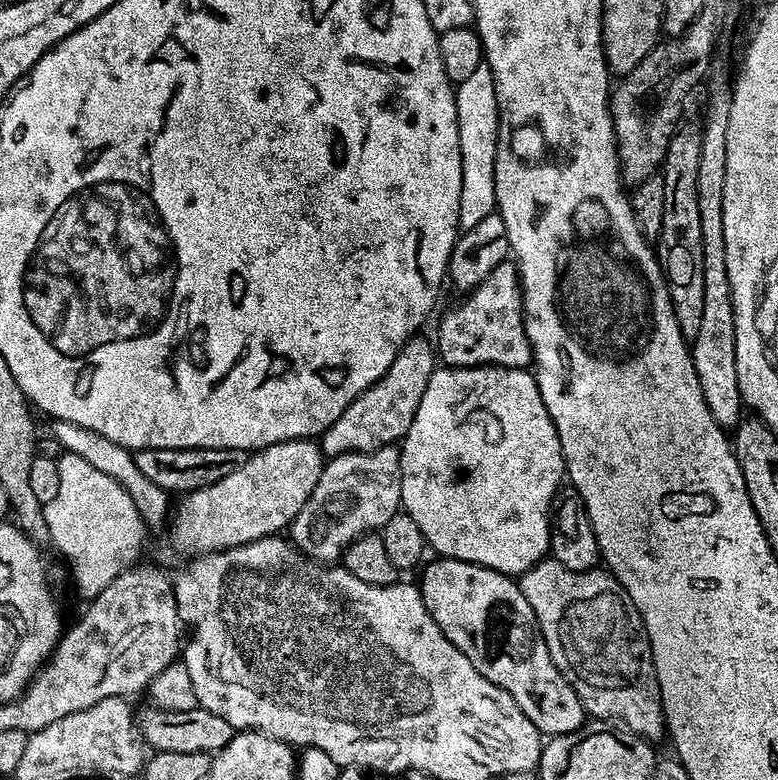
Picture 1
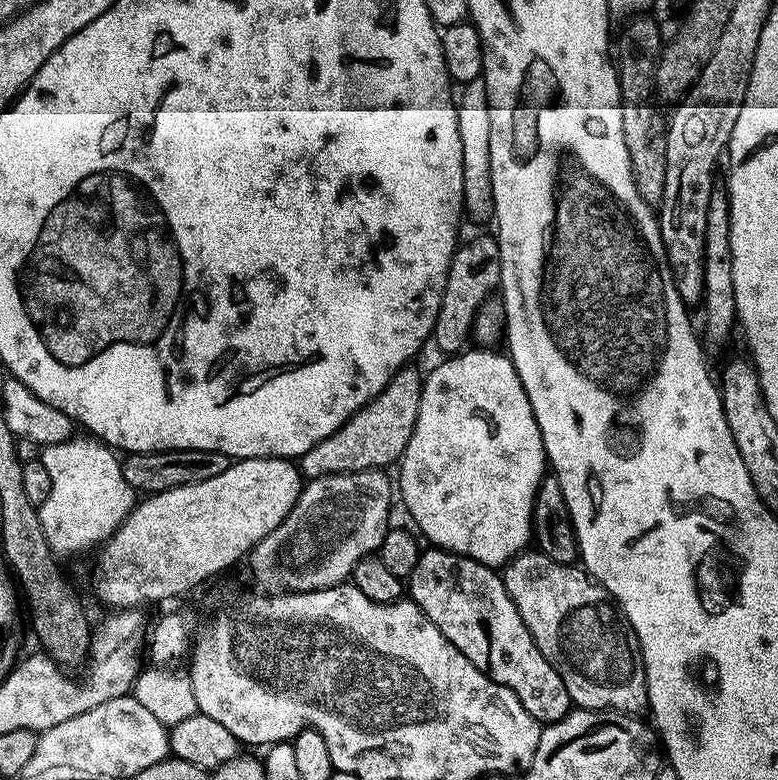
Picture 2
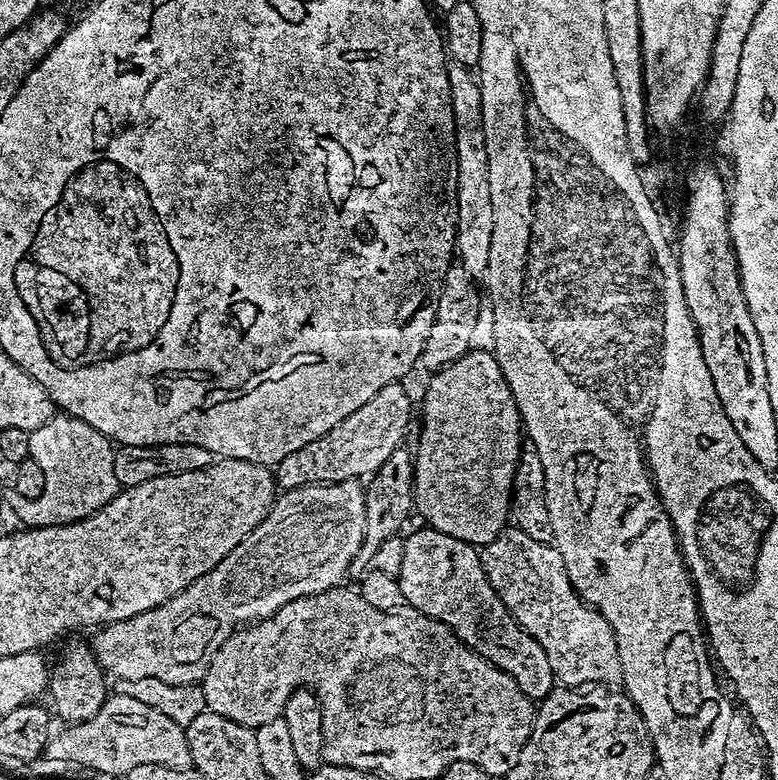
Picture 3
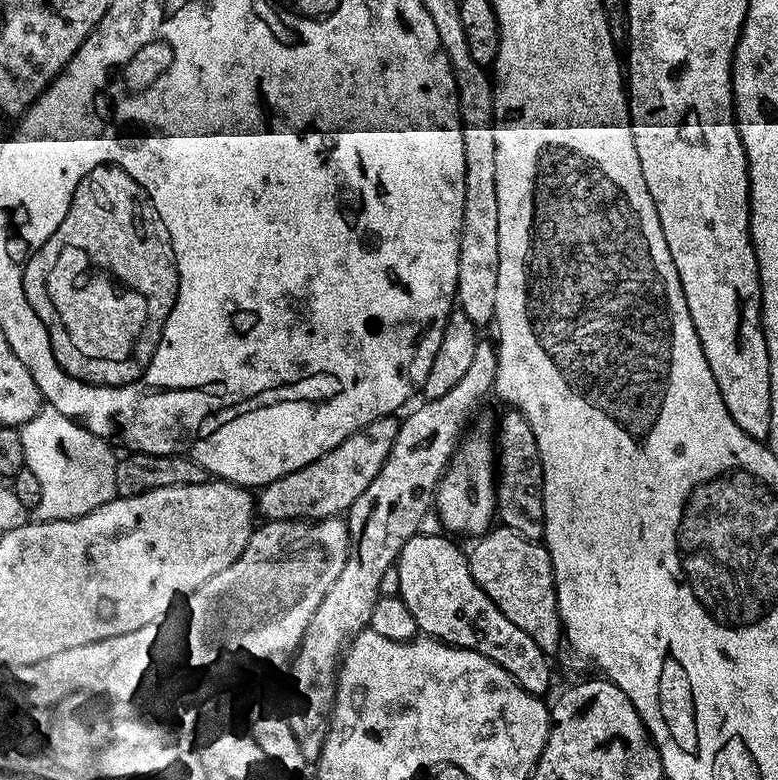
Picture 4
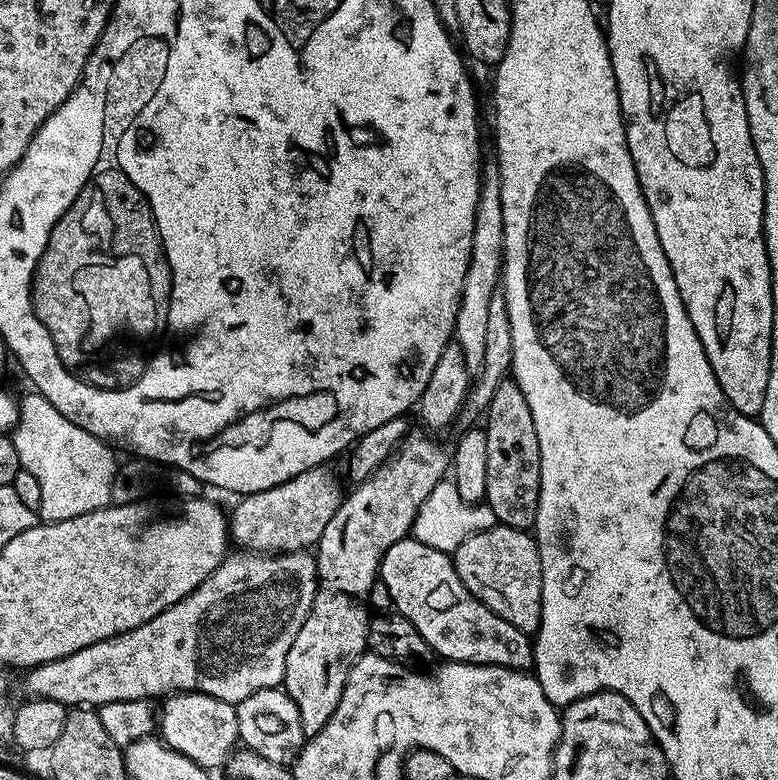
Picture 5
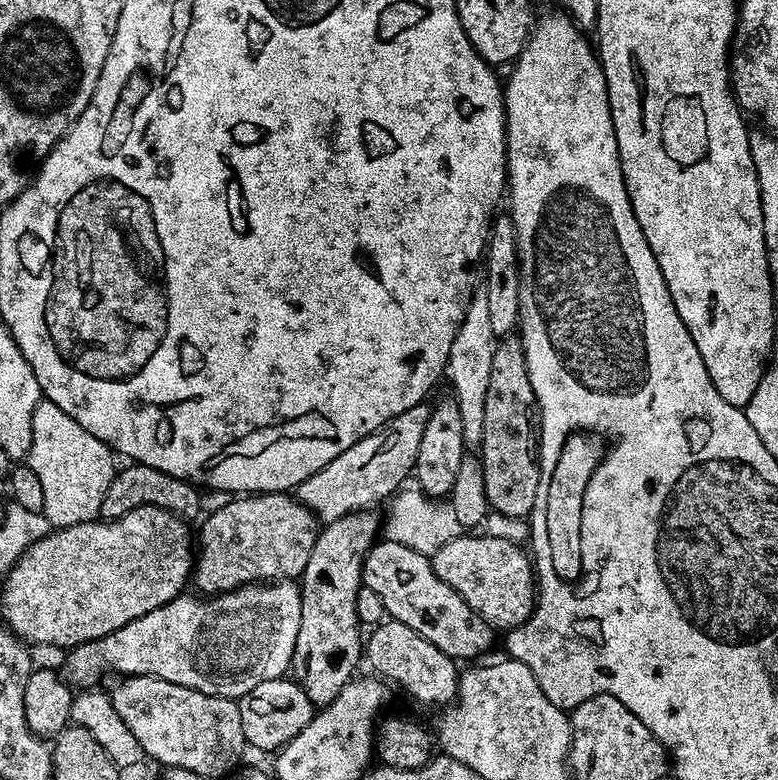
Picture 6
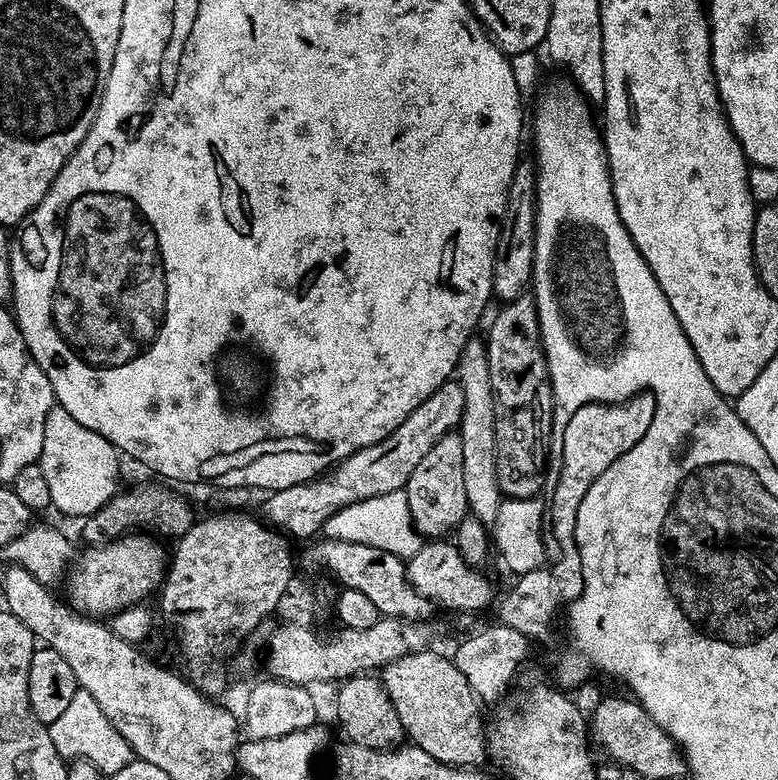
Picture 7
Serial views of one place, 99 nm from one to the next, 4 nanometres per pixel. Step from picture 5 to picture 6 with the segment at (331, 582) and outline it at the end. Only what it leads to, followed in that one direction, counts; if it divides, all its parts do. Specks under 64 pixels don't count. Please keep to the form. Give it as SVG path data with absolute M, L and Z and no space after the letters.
M372 510L351 512L324 524L314 550L310 550L310 562L306 562L306 570L298 580L302 622L292 651L290 672L313 706L332 701L353 679L352 671L362 660L362 625L357 620L355 600L362 587L364 556L372 549L382 528L381 517L374 513Z

